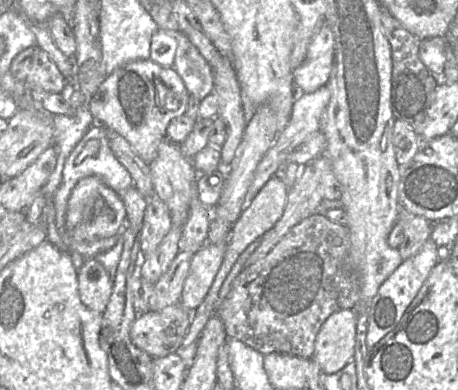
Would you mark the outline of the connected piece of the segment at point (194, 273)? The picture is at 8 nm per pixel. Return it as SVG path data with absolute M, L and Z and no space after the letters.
M227 241L206 243L194 254L182 292L183 307L194 311L203 303L221 267L226 247Z

